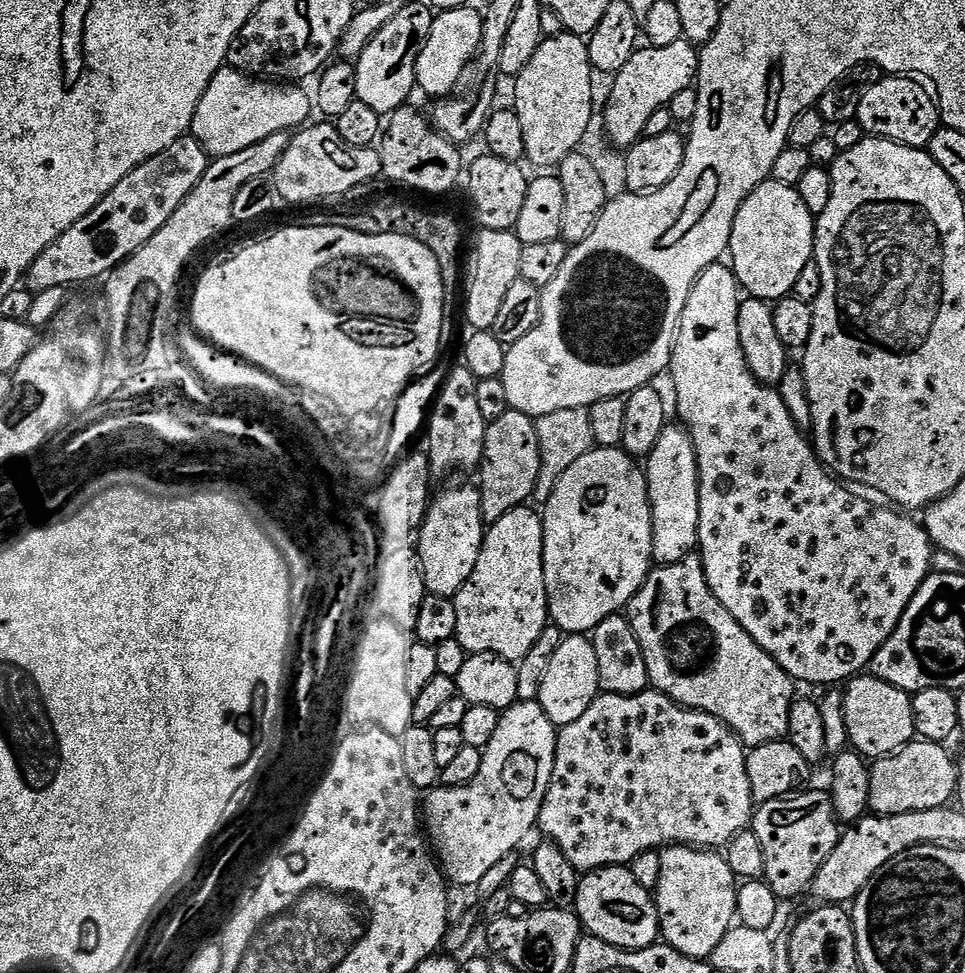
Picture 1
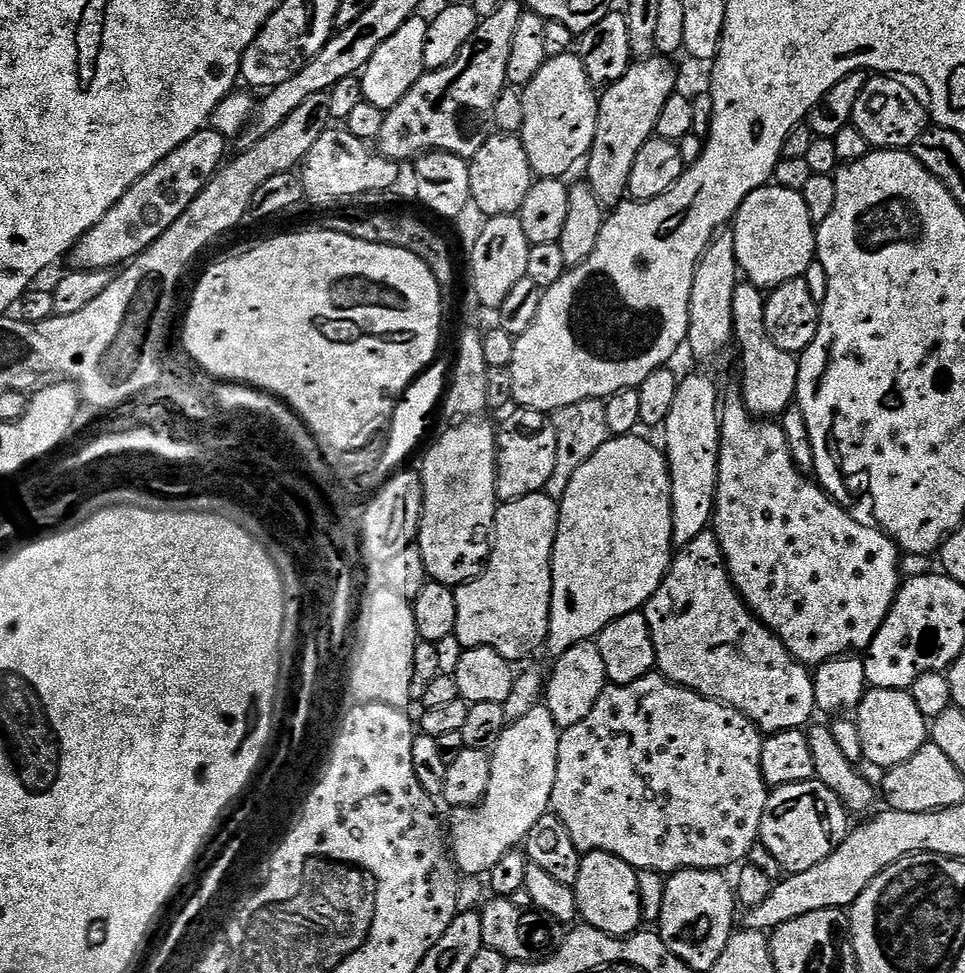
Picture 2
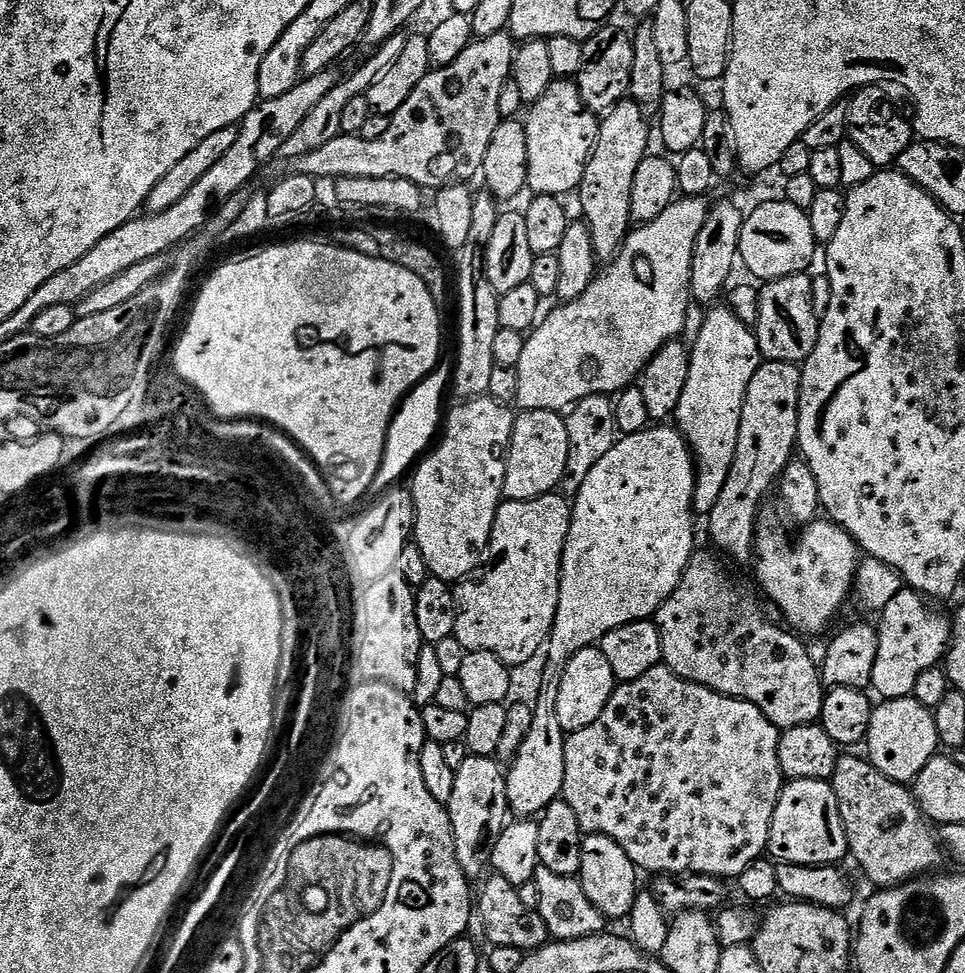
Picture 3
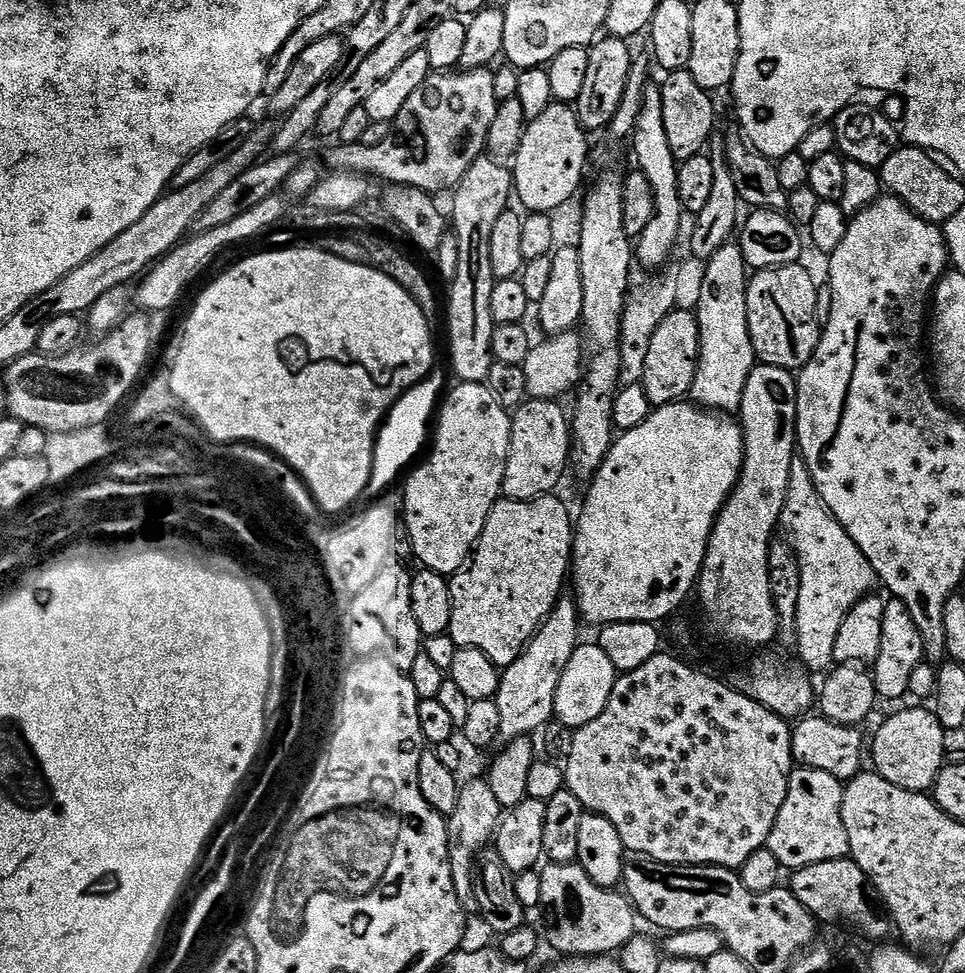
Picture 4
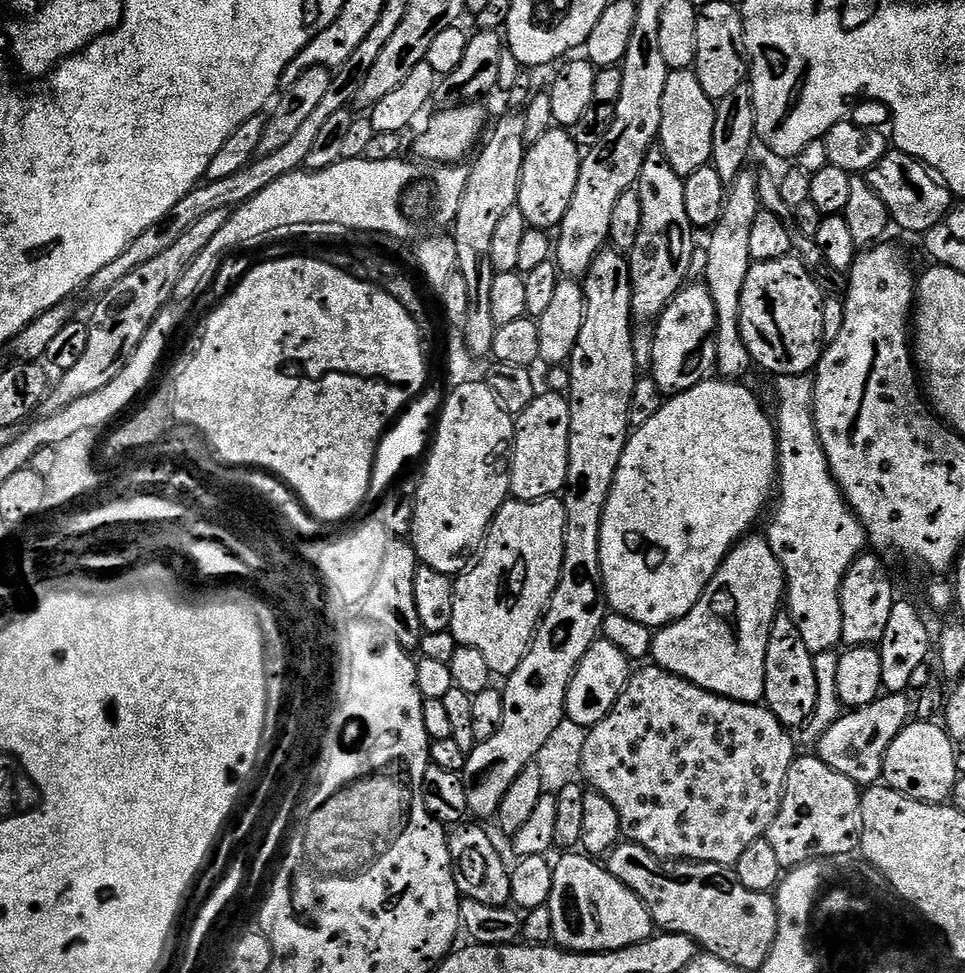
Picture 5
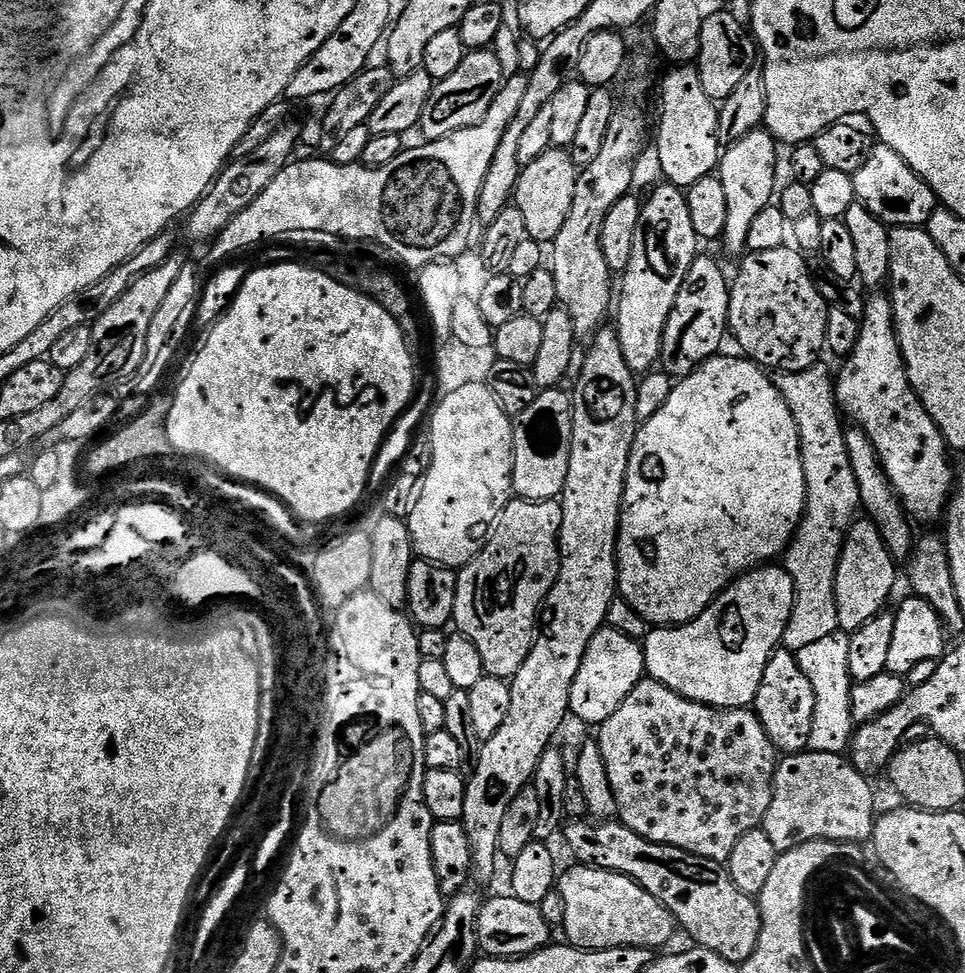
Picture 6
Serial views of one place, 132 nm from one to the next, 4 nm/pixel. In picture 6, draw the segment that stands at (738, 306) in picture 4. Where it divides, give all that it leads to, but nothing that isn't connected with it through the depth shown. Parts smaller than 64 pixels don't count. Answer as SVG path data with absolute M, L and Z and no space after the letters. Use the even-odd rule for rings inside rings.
M757 130L723 149L718 169L718 177L726 192L726 224L722 243L732 256L739 257L747 249L750 222L754 222L754 218L758 218L758 214L762 214L762 210L766 210L777 195L776 148L778 141L768 131Z

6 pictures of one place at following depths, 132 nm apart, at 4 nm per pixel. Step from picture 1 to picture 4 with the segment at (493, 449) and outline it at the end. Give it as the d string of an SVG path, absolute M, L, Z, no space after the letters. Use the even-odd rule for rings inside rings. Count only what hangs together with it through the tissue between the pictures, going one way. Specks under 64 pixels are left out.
M528 398L511 413L512 437L506 462L503 495L510 500L537 500L557 491L564 471L570 468L572 433L563 403Z

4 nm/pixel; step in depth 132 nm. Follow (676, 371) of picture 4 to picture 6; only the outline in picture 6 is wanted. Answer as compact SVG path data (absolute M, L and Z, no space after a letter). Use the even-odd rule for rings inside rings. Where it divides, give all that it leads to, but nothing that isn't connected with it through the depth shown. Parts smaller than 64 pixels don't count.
M704 254L697 255L682 282L682 290L674 298L674 310L666 322L662 338L659 367L673 378L688 376L701 364L721 351L724 335L729 335L728 307L730 306L730 280L724 277L720 264Z

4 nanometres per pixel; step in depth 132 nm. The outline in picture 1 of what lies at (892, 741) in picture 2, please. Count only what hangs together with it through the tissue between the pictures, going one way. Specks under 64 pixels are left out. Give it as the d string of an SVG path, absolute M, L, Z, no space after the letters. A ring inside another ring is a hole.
M861 674L847 681L844 693L844 718L851 747L865 758L879 758L912 743L916 736L912 696L890 682L871 674Z

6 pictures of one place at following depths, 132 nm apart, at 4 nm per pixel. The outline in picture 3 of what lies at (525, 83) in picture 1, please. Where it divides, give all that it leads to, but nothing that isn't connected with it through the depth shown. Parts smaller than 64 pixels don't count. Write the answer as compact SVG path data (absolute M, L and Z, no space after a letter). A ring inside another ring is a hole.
M568 78L553 79L552 85L527 112L524 120L528 155L527 191L536 196L557 198L564 198L567 192L575 193L584 177L592 147L596 145L596 135L600 132L597 113L584 105L575 83Z

